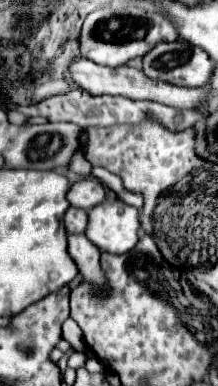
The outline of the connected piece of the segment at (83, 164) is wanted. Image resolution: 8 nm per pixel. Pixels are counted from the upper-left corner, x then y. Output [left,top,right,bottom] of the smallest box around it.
[70,153,92,177]

